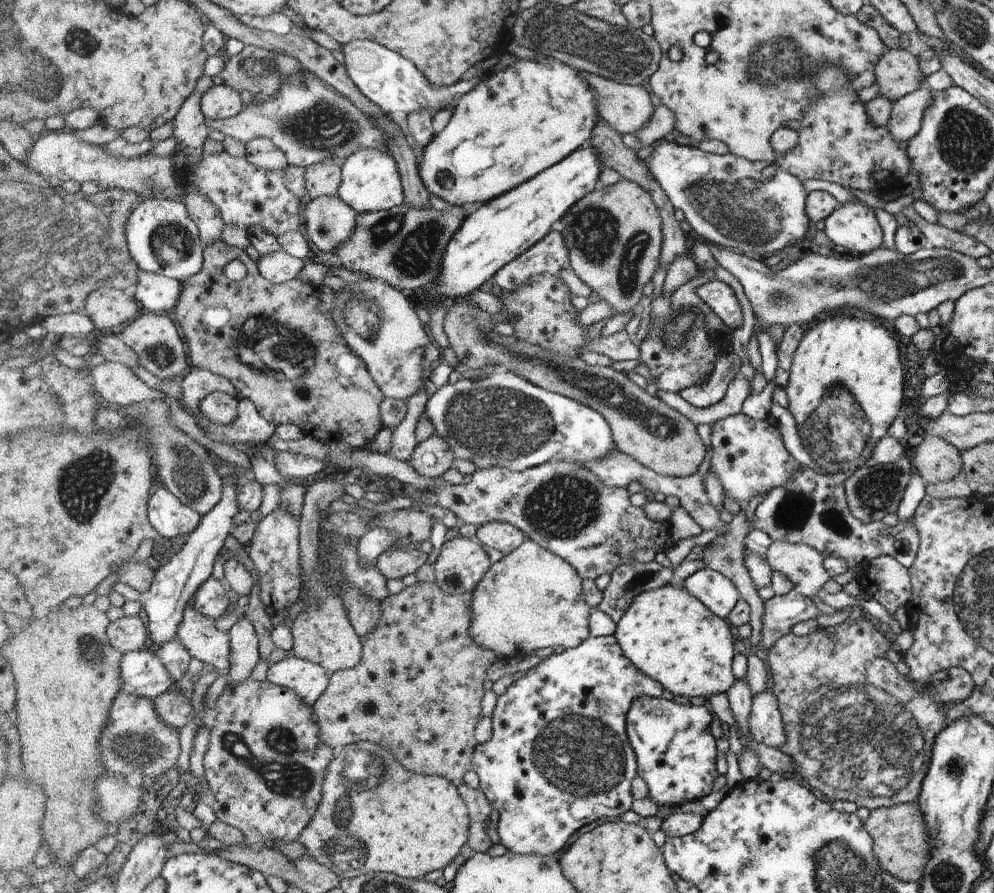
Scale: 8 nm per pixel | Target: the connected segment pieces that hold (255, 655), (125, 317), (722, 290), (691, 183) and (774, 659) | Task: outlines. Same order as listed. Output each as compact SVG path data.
M242 618L228 631L231 635L231 665L228 669L230 684L238 684L250 678L259 663L259 638L252 623Z
M102 287L89 296L83 312L96 322L98 331L110 330L136 321L140 304L135 296L128 296L124 290Z
M713 279L696 288L695 294L708 304L726 327L735 329L742 326L742 308L734 295L734 290L728 284Z
M662 139L646 160L650 174L658 181L673 207L684 212L692 230L704 238L708 245L724 246L754 259L764 259L768 254L781 252L788 244L804 240L808 234L806 206L808 192L802 181L789 172L777 169L770 180L762 176L762 169L770 163L750 162L732 153L718 155L691 146L678 145Z
M862 616L857 620L847 619L836 626L820 627L816 632L804 637L796 637L793 633L789 633L787 636L780 638L775 646L768 650L768 658L765 660L767 669L770 670L770 676L772 676L772 693L776 695L776 700L779 702L779 710L782 712L783 724L787 732L787 741L780 750L790 756L790 759L793 759L797 764L798 771L795 776L805 783L810 790L829 802L851 801L859 808L865 807L868 812L896 804L919 801L923 782L926 780L928 770L931 767L935 739L948 725L944 706L966 700L972 694L975 685L972 676L964 668L956 667L936 673L931 684L928 685L928 690L920 692L920 690L916 690L912 680L902 676L896 666L890 660L886 660L888 650L890 650L890 642L886 640L886 636L868 618Z

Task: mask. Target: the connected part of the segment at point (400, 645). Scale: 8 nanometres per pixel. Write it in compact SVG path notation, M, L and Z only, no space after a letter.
M417 581L414 585L404 587L402 592L395 595L388 595L381 602L381 620L379 623L362 638L363 653L360 662L352 668L339 670L330 674L330 684L326 692L320 696L313 707L313 718L319 726L319 737L323 743L327 743L334 751L344 749L348 745L355 745L359 742L369 742L380 745L388 749L396 760L406 770L423 774L436 775L449 779L457 787L463 784L464 774L471 770L471 756L475 746L478 744L475 737L475 728L481 719L481 700L486 693L484 680L486 680L486 670L498 660L496 652L483 649L472 640L470 633L471 626L471 593L461 595L449 595L434 583L423 583Z

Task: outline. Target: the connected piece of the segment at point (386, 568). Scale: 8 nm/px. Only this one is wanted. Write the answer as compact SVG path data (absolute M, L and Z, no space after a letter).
M419 546L390 548L377 558L375 566L384 578L402 579L408 574L415 574L427 558L428 554L421 551Z

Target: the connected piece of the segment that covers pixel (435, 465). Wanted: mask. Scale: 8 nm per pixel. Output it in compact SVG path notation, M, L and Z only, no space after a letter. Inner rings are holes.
M433 434L426 441L416 445L408 463L418 474L435 479L442 477L442 474L452 466L455 458L449 444Z

